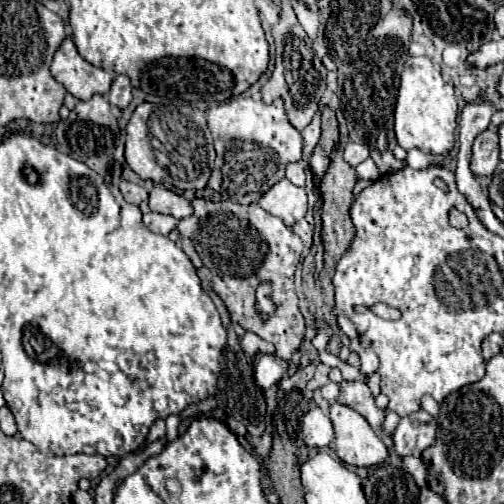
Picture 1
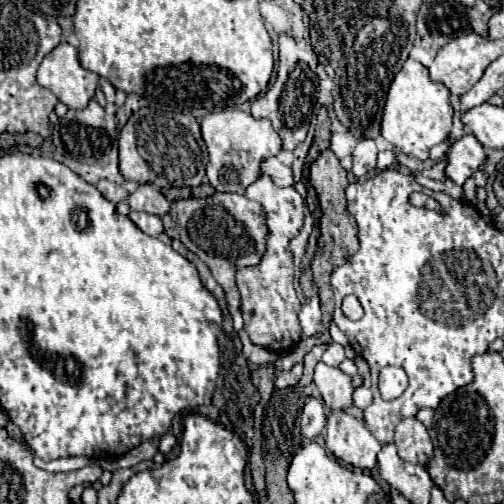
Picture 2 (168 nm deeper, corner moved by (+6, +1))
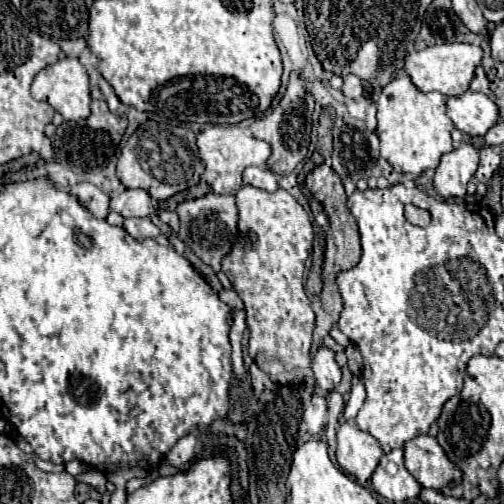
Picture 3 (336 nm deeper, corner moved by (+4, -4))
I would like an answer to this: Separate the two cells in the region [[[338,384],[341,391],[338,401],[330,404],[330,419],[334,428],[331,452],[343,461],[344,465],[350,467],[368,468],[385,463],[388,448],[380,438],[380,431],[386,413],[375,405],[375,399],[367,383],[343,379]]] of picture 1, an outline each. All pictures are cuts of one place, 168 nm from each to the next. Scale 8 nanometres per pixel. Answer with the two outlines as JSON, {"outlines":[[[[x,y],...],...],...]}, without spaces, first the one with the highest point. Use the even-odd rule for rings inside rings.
{"outlines":[[[[343,379],[338,384],[341,391],[338,397],[340,404],[359,412],[369,422],[373,431],[380,434],[386,413],[375,405],[375,399],[367,383]]],[[[335,401],[330,404],[330,419],[334,428],[331,452],[344,465],[368,468],[385,463],[388,448],[359,412]]]]}

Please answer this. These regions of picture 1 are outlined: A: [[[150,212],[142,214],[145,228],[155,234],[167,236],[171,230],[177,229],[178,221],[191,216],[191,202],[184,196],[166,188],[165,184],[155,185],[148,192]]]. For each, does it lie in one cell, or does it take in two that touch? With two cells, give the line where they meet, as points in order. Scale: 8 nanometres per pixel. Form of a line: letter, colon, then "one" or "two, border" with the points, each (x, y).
A: two, border (150, 212), (169, 214), (178, 220)

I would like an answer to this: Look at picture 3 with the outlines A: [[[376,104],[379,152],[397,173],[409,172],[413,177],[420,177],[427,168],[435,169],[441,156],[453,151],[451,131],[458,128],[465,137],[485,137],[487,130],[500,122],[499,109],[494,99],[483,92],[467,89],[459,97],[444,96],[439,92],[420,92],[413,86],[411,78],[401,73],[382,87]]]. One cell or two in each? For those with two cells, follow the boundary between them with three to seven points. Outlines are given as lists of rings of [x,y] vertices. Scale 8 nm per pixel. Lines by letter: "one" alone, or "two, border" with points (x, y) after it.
A: two, border (448, 97), (445, 102), (445, 112), (454, 127)

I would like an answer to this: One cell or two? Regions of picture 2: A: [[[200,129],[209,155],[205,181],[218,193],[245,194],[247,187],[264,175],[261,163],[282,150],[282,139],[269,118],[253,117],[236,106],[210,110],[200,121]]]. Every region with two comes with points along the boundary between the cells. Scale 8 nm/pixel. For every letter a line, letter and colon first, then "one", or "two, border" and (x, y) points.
A: one

